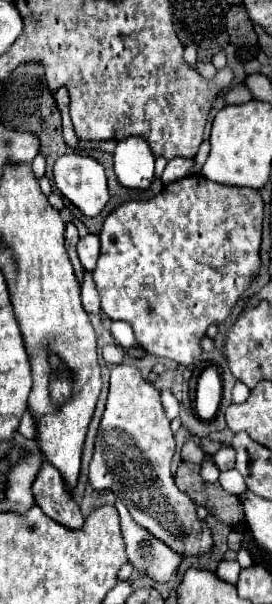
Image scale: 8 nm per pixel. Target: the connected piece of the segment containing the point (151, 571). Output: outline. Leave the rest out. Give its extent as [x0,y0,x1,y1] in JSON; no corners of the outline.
[115,499,185,583]

